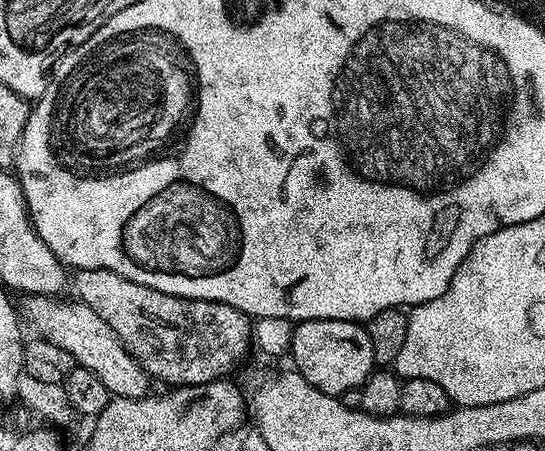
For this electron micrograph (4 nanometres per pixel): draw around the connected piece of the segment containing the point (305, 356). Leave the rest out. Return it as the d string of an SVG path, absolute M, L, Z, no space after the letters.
M310 320L292 327L291 365L314 388L339 396L350 389L363 386L377 365L374 344L370 344L367 329L350 320Z

